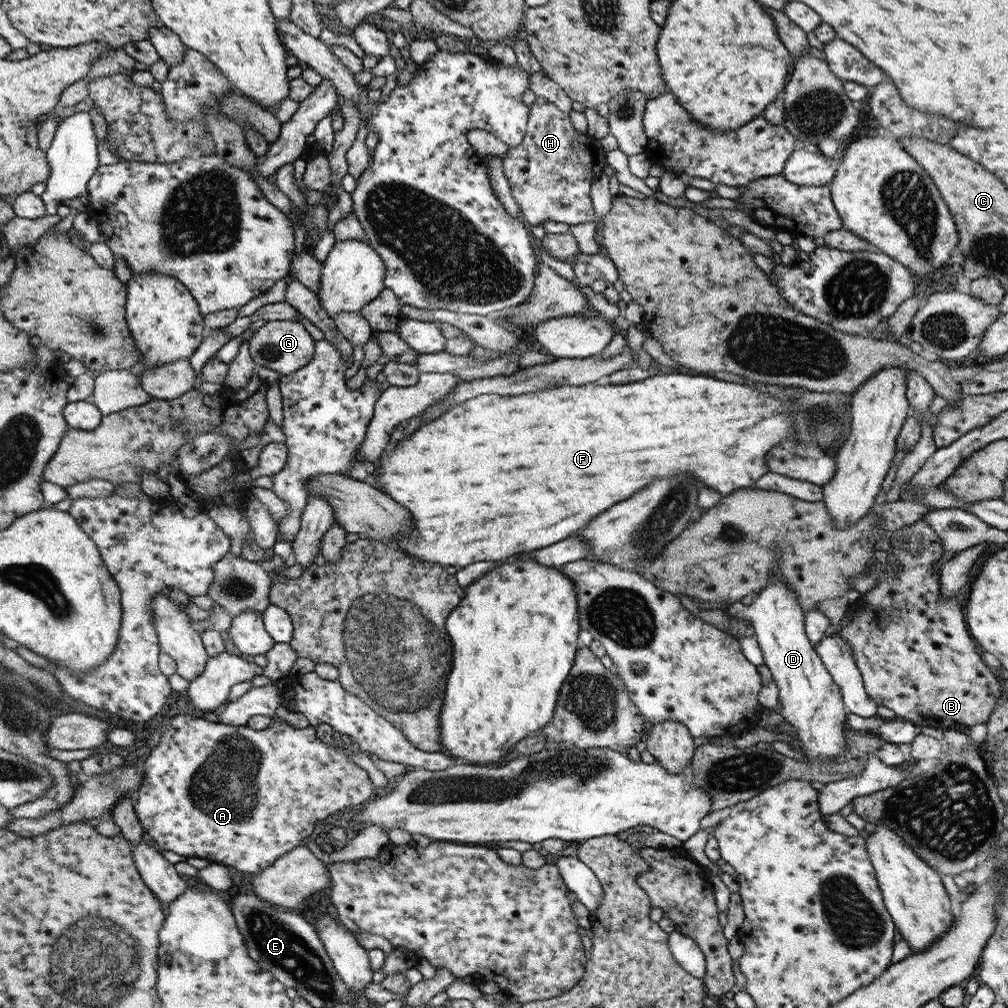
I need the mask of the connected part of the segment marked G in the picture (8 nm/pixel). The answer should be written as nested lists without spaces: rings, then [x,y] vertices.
[[[292,320],[267,321],[258,328],[249,339],[250,356],[257,366],[264,366],[276,370],[280,376],[292,374],[299,368],[306,366],[314,354],[315,342],[300,322]]]

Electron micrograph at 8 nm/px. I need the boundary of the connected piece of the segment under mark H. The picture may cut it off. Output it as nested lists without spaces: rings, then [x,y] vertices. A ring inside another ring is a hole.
[[[538,97],[532,104],[531,121],[527,136],[503,157],[503,171],[511,193],[521,208],[521,219],[530,225],[540,225],[544,220],[582,224],[595,220],[590,186],[600,178],[606,166],[604,150],[598,150],[594,137],[578,134],[566,112]]]

